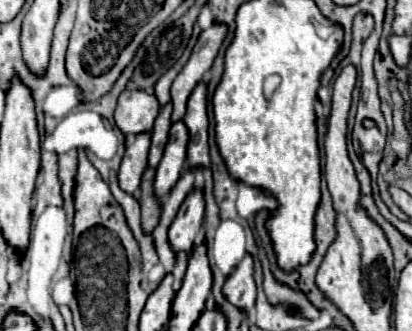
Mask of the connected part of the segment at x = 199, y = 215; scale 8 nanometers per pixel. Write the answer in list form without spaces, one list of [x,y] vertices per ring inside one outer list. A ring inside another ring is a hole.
[[[195,189],[183,201],[175,221],[169,227],[169,243],[175,251],[191,251],[195,235],[203,223],[205,199],[203,189]]]

